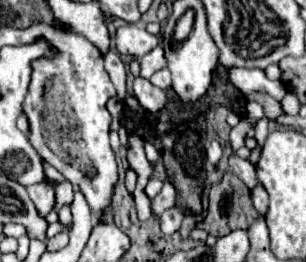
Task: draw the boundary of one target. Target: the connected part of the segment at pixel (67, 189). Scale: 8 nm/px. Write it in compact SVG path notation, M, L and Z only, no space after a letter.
M62 182L56 186L56 208L54 210L60 210L64 204L70 204L72 202L72 196L74 196L74 190L72 190L72 184L70 182Z

